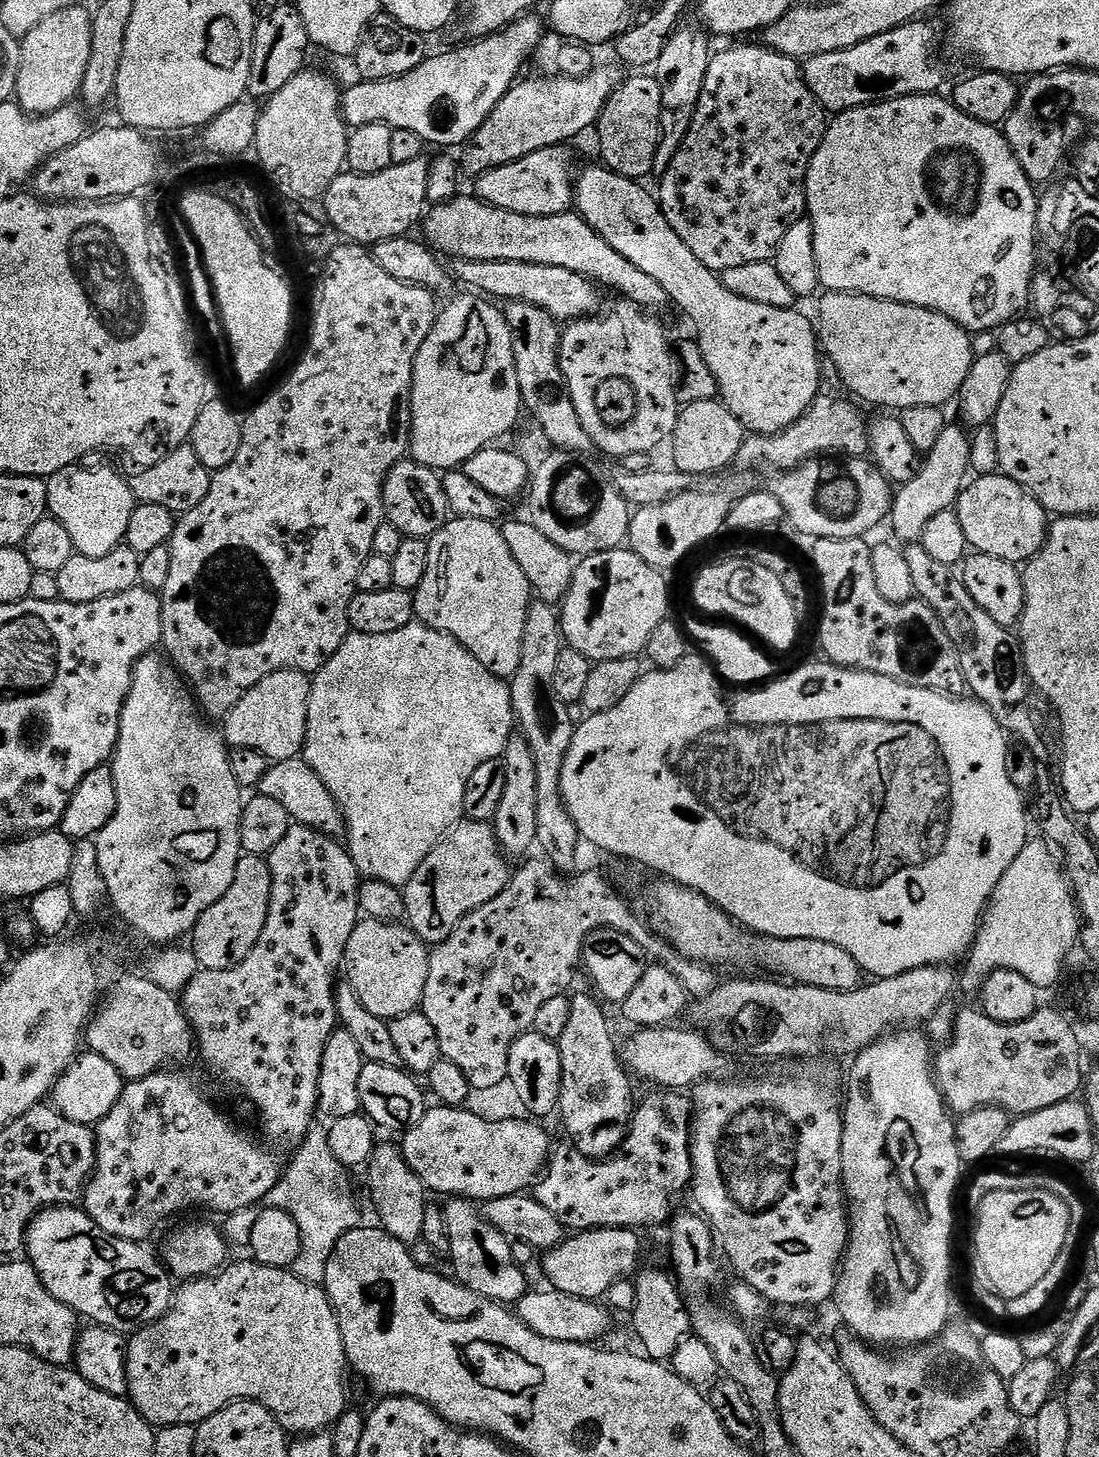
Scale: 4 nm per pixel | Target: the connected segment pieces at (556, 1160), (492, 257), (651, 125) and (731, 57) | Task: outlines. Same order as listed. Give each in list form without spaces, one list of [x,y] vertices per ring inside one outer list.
[[[648,1100],[644,1105],[637,1107],[632,1113],[632,1119],[628,1126],[628,1134],[624,1137],[624,1141],[620,1143],[620,1147],[612,1153],[611,1156],[602,1160],[591,1160],[588,1156],[583,1156],[571,1146],[565,1146],[551,1153],[548,1157],[548,1163],[534,1185],[534,1199],[542,1206],[546,1206],[546,1210],[550,1210],[550,1214],[554,1214],[554,1218],[558,1218],[558,1222],[564,1225],[568,1230],[587,1230],[589,1228],[630,1228],[633,1230],[641,1230],[640,1228],[652,1228],[655,1224],[661,1226],[667,1225],[674,1215],[672,1203],[676,1200],[676,1195],[680,1191],[687,1189],[692,1183],[692,1149],[690,1147],[690,1120],[684,1117],[680,1112],[671,1112],[672,1104],[668,1100]]]
[[[469,194],[457,195],[445,204],[435,205],[422,221],[423,239],[429,249],[456,256],[457,261],[478,262],[526,262],[538,266],[562,266],[562,270],[574,270],[591,280],[601,289],[613,288],[623,299],[638,308],[657,314],[670,301],[666,290],[650,274],[642,274],[634,262],[626,262],[610,242],[606,242],[580,217],[579,212],[569,210],[561,216],[527,216],[490,206],[486,201]]]
[[[632,74],[629,80],[621,79],[615,90],[610,94],[606,106],[594,129],[594,135],[600,139],[600,156],[603,167],[611,172],[622,174],[626,178],[640,182],[653,175],[654,156],[659,142],[659,118],[662,111],[662,87],[652,74]]]
[[[748,42],[737,43],[740,44],[737,48],[728,48],[725,52],[718,53],[717,51],[711,57],[702,94],[699,95],[697,109],[694,111],[694,118],[690,123],[689,133],[686,134],[681,148],[674,155],[669,168],[658,180],[660,182],[658,199],[666,222],[670,222],[674,234],[678,234],[678,238],[682,238],[682,242],[686,242],[686,247],[694,253],[694,258],[698,258],[698,262],[702,262],[702,266],[706,266],[711,272],[717,274],[730,270],[734,266],[747,266],[749,262],[775,261],[778,245],[781,244],[782,237],[786,235],[786,230],[790,230],[790,226],[794,226],[794,222],[805,219],[808,211],[808,199],[804,193],[804,187],[808,177],[808,167],[830,123],[824,107],[818,102],[818,98],[814,98],[810,86],[806,86],[801,61],[790,58],[786,54],[778,54],[773,48],[766,48],[760,42],[744,43]]]

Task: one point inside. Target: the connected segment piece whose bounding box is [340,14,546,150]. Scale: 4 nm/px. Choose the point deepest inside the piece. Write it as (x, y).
(444, 101)

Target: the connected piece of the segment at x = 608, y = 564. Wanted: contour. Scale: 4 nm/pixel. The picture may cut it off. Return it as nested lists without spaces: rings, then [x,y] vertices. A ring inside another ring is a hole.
[[[621,546],[583,557],[573,567],[568,593],[558,608],[563,643],[578,650],[578,654],[586,654],[586,658],[593,662],[639,657],[648,647],[650,634],[654,634],[657,626],[669,619],[668,588],[670,584],[665,573],[642,562],[642,558],[638,558],[638,554],[627,547]]]

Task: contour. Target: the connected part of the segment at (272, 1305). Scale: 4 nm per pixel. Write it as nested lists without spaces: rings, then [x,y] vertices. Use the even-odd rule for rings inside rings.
[[[245,1258],[241,1264],[229,1263],[220,1269],[218,1274],[202,1276],[198,1280],[189,1280],[184,1288],[175,1293],[172,1306],[161,1320],[155,1320],[147,1328],[141,1328],[127,1341],[128,1354],[128,1395],[127,1399],[147,1424],[157,1429],[166,1426],[182,1426],[191,1424],[198,1426],[206,1418],[218,1414],[227,1404],[235,1404],[237,1400],[253,1400],[255,1404],[266,1406],[274,1414],[274,1418],[288,1434],[320,1434],[331,1429],[346,1411],[344,1405],[344,1368],[349,1367],[348,1355],[342,1342],[342,1330],[336,1317],[336,1311],[327,1292],[318,1284],[307,1284],[302,1278],[298,1278],[288,1268],[275,1268],[274,1266],[262,1266]]]

